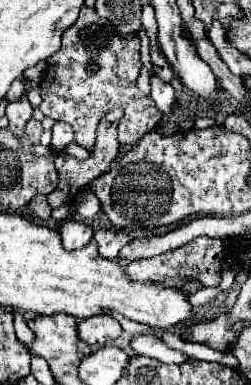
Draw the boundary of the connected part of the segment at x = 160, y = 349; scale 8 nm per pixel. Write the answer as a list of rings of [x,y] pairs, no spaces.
[[[136,335],[130,339],[130,347],[138,353],[138,355],[148,355],[154,359],[160,359],[164,363],[182,363],[188,359],[188,355],[174,351],[170,347],[166,347],[158,337],[154,335]]]

